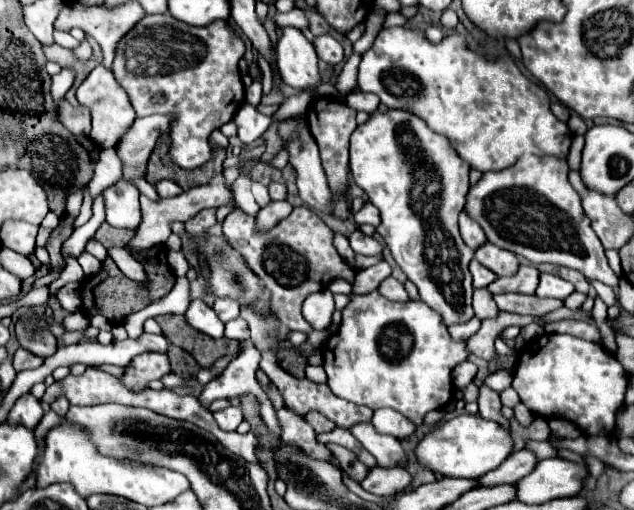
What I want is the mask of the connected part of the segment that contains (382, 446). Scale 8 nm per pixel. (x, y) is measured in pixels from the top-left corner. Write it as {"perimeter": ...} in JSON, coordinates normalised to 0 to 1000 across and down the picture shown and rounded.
{"perimeter":[[[565,831],[552,839],[552,847],[571,867],[571,875],[593,894],[596,914],[603,918],[621,918],[621,914],[640,914],[644,894],[634,882],[631,867],[621,855],[606,855],[590,843],[587,831]]]}

